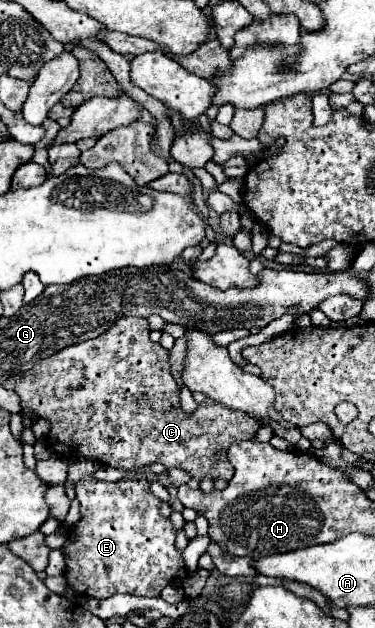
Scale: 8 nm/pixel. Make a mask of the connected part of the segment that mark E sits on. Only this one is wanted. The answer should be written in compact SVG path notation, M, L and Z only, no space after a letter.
M86 476L76 484L76 498L80 502L82 518L74 528L70 528L68 540L62 546L70 588L74 588L78 594L92 598L108 598L118 592L138 596L160 596L162 588L178 578L178 572L184 568L184 558L182 552L176 548L176 530L172 522L160 514L162 500L150 492L148 482L126 480L110 484Z

